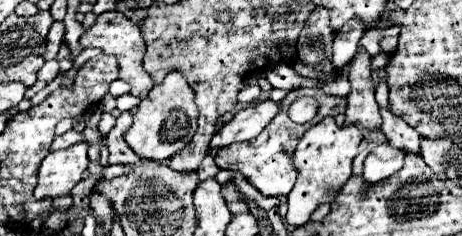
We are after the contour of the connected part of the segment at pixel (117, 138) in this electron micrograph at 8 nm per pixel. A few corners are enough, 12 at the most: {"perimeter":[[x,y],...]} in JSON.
{"perimeter":[[125,111],[107,135],[109,165],[141,167],[123,133],[131,125]]}

